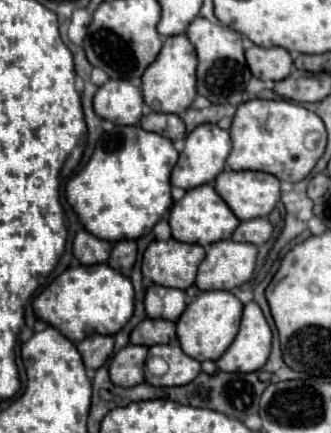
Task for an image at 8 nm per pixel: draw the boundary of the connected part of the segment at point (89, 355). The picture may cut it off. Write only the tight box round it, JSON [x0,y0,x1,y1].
[76,333,114,369]

